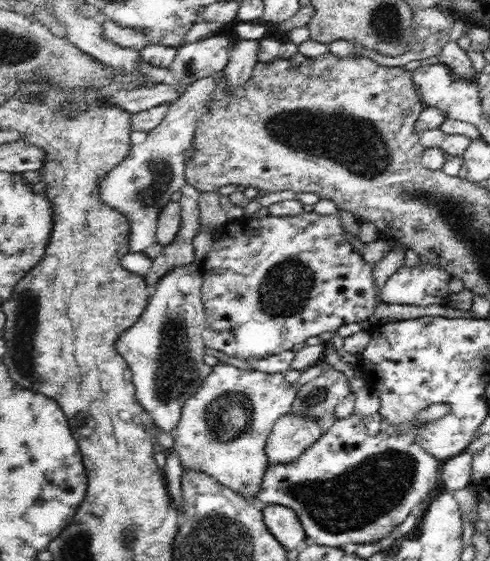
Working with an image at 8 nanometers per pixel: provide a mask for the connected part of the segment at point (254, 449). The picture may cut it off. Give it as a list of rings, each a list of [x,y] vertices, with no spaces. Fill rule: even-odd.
[[[231,363],[214,366],[206,383],[184,407],[179,426],[172,433],[175,441],[173,449],[178,453],[184,471],[206,474],[237,494],[257,500],[270,467],[267,457],[268,438],[276,420],[293,410],[298,390],[299,386],[284,379],[284,373],[267,374],[256,369],[243,370]]]

